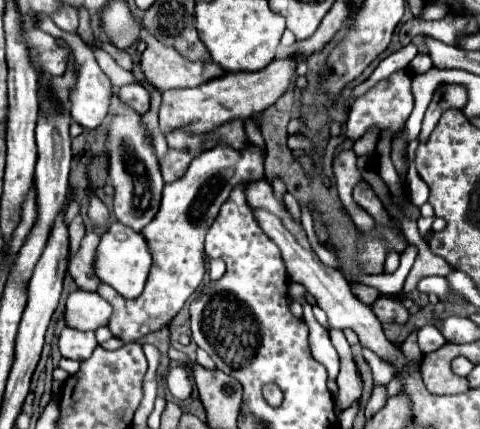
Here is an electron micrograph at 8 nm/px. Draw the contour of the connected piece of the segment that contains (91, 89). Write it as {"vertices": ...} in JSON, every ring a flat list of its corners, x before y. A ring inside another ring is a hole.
{"vertices":[[50,17,39,18,35,21,26,20,25,24,26,26,30,25,31,27,40,28,54,38,62,38,68,47,71,48,75,58,78,76,76,76,74,88,70,90,70,114,72,114,72,120,76,124,80,124,82,128,86,128,86,130,96,128,106,118,106,114,108,114,108,108,110,108,110,88,112,88,112,84,108,76,99,67,93,50,85,42,82,42,76,36,76,33,64,32,56,27]]}

